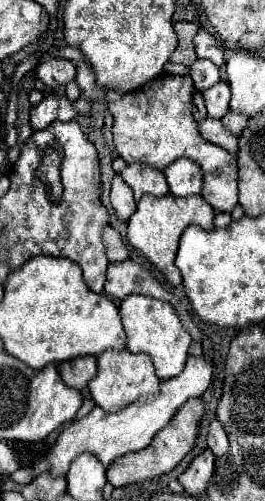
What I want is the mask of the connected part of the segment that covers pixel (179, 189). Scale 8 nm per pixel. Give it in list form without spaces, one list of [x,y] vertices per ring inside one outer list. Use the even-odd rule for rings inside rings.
[[[180,157],[164,169],[170,193],[176,197],[188,197],[202,191],[202,169],[196,161]]]

